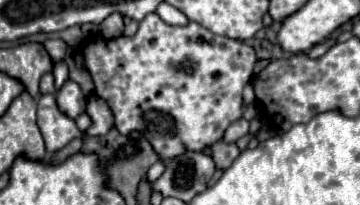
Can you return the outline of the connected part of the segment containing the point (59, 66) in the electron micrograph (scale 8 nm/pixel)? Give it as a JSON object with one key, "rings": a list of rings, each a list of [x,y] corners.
{"rings":[[[64,61],[54,63],[52,74],[55,79],[55,88],[58,91],[63,86],[63,83],[69,78],[67,64]]]}

